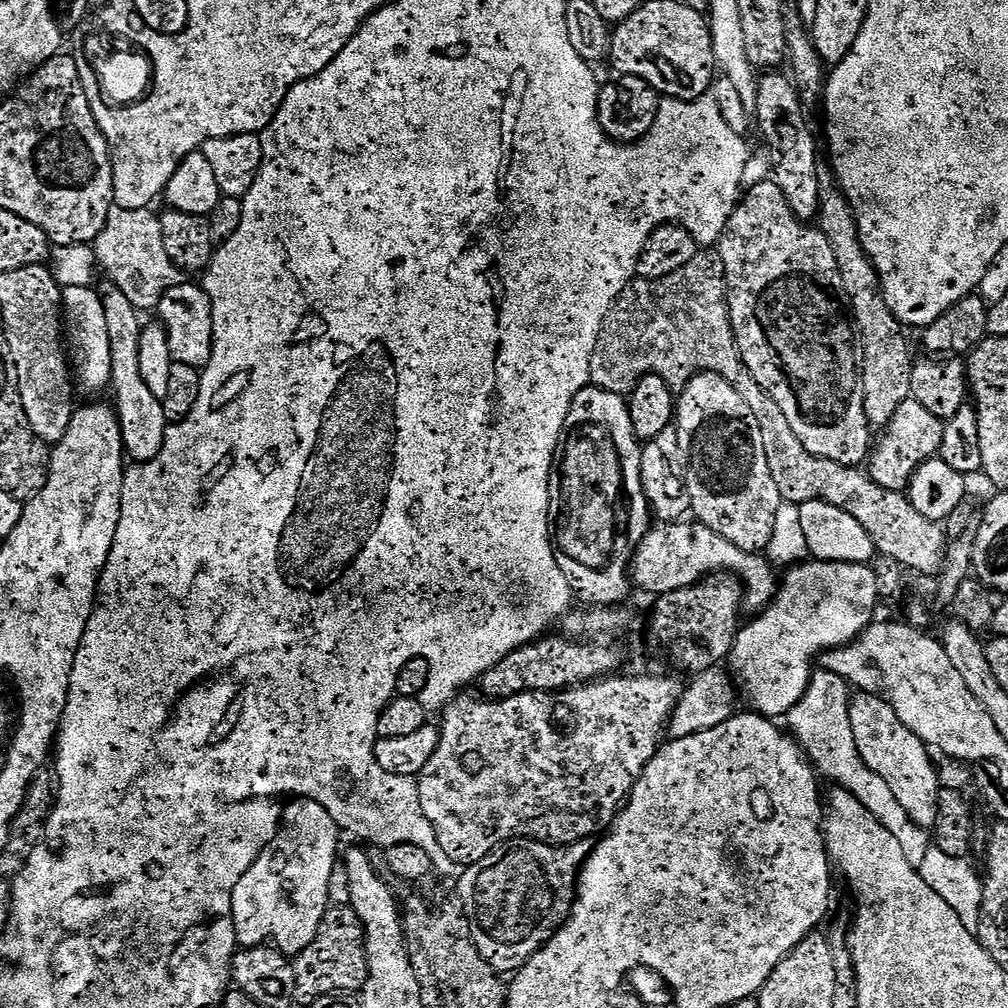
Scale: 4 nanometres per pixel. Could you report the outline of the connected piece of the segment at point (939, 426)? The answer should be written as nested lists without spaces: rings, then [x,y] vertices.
[[[907,399],[900,403],[898,410],[894,410],[894,418],[882,430],[880,441],[876,448],[871,449],[866,460],[866,476],[884,492],[902,493],[912,483],[912,478],[921,464],[933,459],[940,451],[945,421],[934,418],[930,410],[918,406],[914,399]]]

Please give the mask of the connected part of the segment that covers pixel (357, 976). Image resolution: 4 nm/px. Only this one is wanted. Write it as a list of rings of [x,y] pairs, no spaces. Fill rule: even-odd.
[[[329,907],[316,931],[316,937],[302,951],[295,953],[291,961],[294,996],[297,1001],[311,1004],[320,996],[356,994],[368,977],[369,957],[364,957],[364,931],[352,908]]]

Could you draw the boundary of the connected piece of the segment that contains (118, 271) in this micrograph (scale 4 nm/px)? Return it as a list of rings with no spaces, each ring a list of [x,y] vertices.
[[[151,207],[139,211],[117,211],[109,215],[107,225],[100,237],[94,241],[94,251],[99,267],[104,267],[106,275],[119,295],[125,296],[137,310],[143,308],[159,309],[160,297],[169,288],[185,283],[186,276],[170,262],[166,246],[162,242],[160,216],[152,213]]]

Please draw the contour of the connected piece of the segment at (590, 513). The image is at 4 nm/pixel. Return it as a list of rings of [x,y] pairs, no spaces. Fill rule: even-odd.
[[[595,386],[583,388],[577,394],[570,406],[570,414],[566,414],[548,479],[550,535],[560,536],[560,544],[564,544],[568,556],[576,556],[576,560],[584,560],[584,564],[604,564],[604,556],[608,556],[608,548],[612,548],[612,500],[616,500],[616,488],[620,488],[620,460],[632,460],[641,446],[634,434],[624,396]]]

